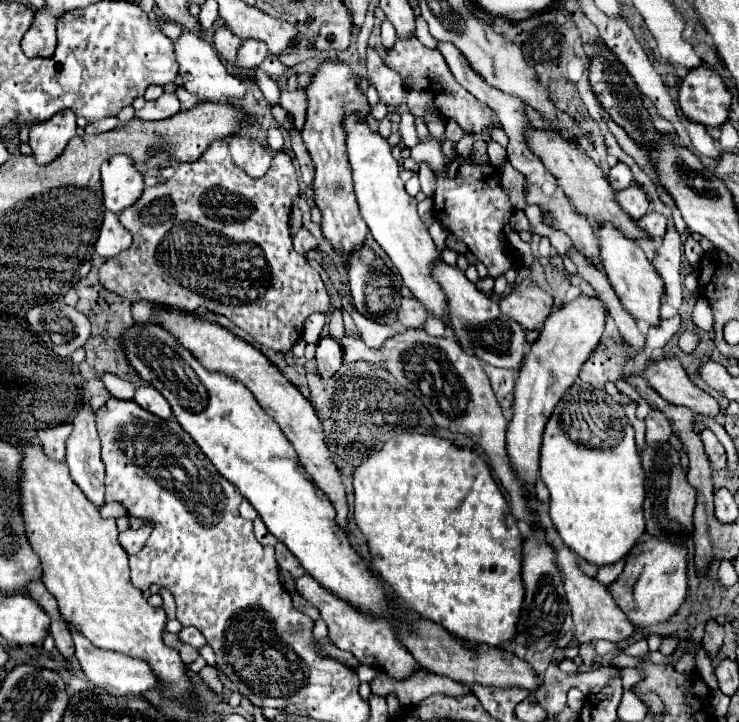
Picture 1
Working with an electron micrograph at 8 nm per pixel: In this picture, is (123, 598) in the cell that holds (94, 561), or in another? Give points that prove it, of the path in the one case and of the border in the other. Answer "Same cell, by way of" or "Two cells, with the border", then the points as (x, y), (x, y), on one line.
Same cell, by way of (118, 596)

